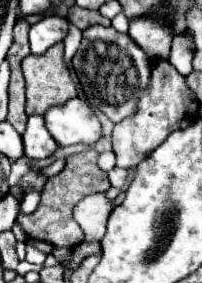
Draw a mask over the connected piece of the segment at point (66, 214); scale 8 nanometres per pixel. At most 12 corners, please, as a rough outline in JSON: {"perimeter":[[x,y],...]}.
{"perimeter":[[97,151],[67,159],[39,207],[19,213],[19,227],[53,247],[73,249],[83,229],[73,207],[107,191]]}

